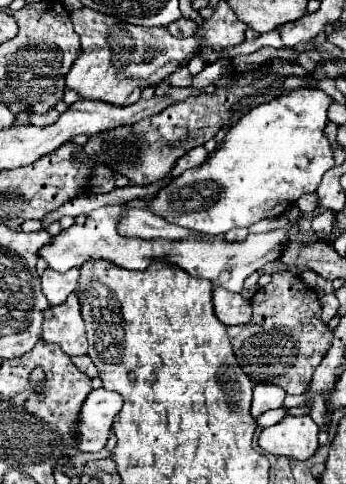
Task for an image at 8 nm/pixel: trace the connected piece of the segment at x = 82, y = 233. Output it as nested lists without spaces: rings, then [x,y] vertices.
[[[126,204],[106,205],[94,209],[84,225],[74,223],[68,229],[62,229],[60,235],[54,237],[52,243],[40,249],[40,257],[60,273],[68,269],[82,267],[86,261],[106,259],[122,269],[144,271],[152,261],[166,261],[170,259],[172,265],[184,269],[192,277],[208,279],[212,285],[220,285],[228,291],[242,291],[246,277],[254,271],[260,271],[266,263],[276,261],[282,257],[282,249],[290,245],[290,231],[288,227],[266,231],[266,233],[250,233],[242,241],[228,241],[226,237],[186,237],[186,239],[138,239],[138,237],[122,237],[116,231],[116,223],[128,211]]]

